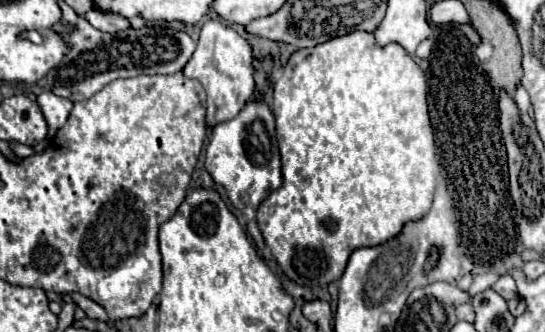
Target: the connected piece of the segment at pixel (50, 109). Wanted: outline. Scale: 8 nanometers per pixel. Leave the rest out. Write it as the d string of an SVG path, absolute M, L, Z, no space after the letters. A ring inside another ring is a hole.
M52 91L40 93L36 101L38 101L38 105L40 105L40 109L48 121L48 139L52 139L54 133L58 133L58 129L66 123L74 103L70 99L54 95Z

